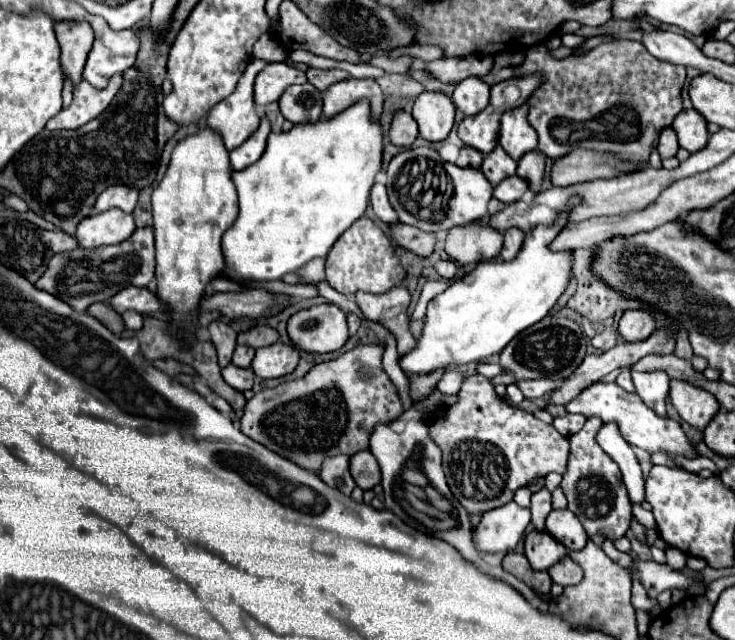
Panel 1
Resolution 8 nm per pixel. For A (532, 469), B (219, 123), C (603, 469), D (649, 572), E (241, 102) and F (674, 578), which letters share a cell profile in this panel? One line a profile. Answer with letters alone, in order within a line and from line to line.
A
B E
C
D F

